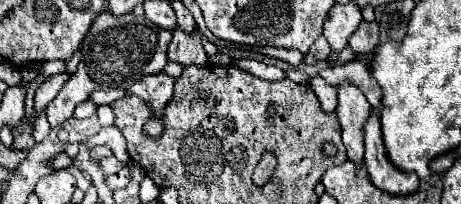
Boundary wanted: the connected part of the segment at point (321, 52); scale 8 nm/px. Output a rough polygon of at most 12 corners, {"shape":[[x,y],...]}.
{"shape":[[323,36],[313,42],[305,64],[317,64],[329,58],[329,44]]}

